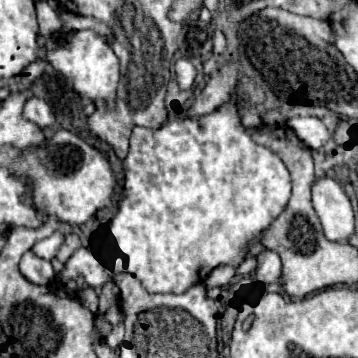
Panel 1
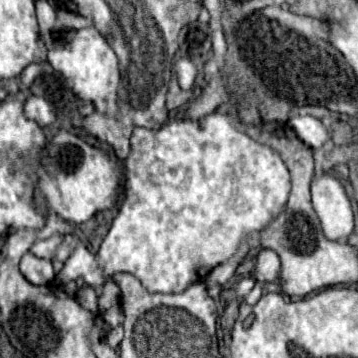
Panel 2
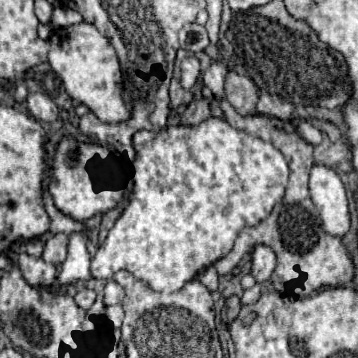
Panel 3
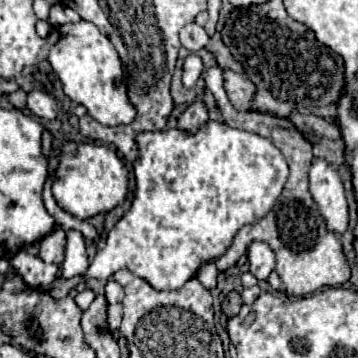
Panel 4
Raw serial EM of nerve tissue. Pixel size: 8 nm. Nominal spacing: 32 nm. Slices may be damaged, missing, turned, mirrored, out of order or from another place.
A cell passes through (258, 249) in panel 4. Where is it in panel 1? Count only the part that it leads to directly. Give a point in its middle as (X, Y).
(269, 271)

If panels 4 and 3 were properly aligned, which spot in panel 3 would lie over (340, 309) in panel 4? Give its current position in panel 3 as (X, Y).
(340, 309)

